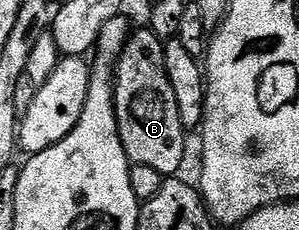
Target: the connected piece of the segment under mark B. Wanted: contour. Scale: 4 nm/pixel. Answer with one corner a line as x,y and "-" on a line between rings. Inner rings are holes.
149,28
135,29
124,44
122,55
118,57
114,68
114,111
124,152
133,165
145,164
164,176
179,173
178,169
186,158
188,131
180,120
180,108
176,108
176,95
172,93
172,84
168,84
168,72
164,68
163,39
156,37

